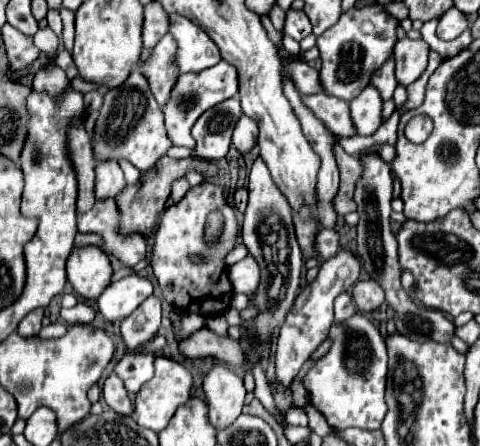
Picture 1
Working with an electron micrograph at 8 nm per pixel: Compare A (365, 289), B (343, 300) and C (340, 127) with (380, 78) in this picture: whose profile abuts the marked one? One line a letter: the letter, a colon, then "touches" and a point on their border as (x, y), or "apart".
A: apart
B: apart
C: apart

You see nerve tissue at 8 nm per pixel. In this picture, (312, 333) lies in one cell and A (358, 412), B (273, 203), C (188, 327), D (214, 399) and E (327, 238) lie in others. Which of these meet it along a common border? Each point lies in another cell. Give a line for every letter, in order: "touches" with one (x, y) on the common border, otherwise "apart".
A: touches (329, 328)
B: touches (292, 306)
C: apart
D: apart
E: touches (332, 255)

